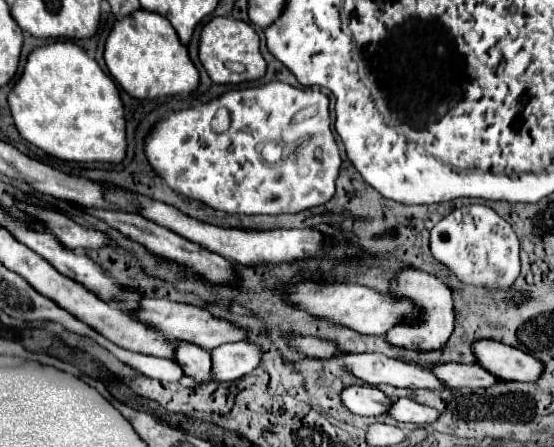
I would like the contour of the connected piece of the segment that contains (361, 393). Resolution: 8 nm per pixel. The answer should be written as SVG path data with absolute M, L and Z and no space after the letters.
M347 386L339 392L343 406L361 416L379 416L387 412L389 398L375 386Z

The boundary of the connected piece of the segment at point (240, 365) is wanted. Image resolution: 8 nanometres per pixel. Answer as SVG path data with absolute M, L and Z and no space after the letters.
M233 342L221 344L219 348L211 350L211 376L215 382L229 382L245 376L253 368L259 366L259 348L251 342Z

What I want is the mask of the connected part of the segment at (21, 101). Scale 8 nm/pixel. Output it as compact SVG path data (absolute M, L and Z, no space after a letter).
M69 40L33 48L7 100L19 134L51 156L77 162L121 162L125 156L119 90L93 58Z

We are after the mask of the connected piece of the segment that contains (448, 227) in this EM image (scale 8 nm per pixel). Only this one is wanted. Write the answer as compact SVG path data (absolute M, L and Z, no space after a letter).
M469 204L453 210L431 230L431 254L447 266L463 284L507 290L519 278L519 242L509 222L485 204Z

